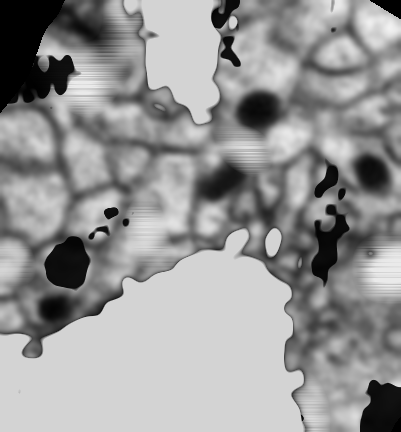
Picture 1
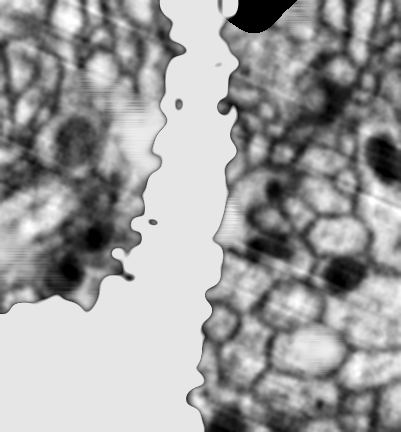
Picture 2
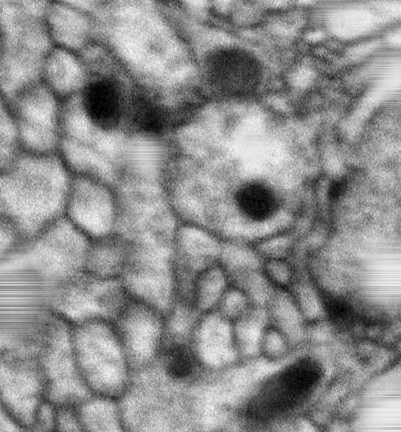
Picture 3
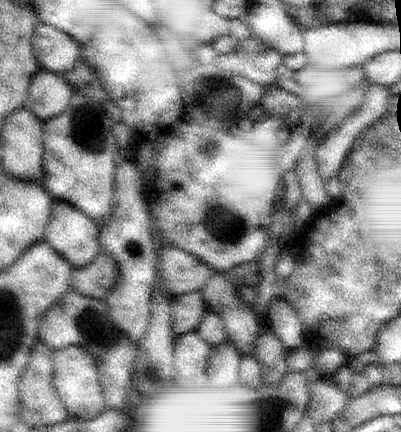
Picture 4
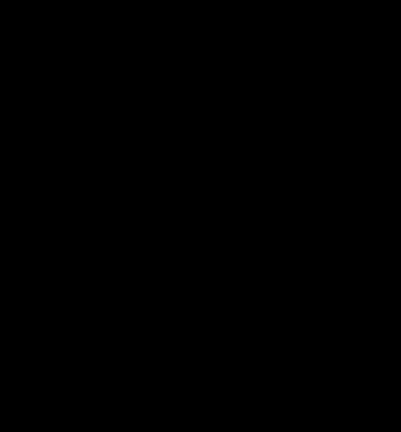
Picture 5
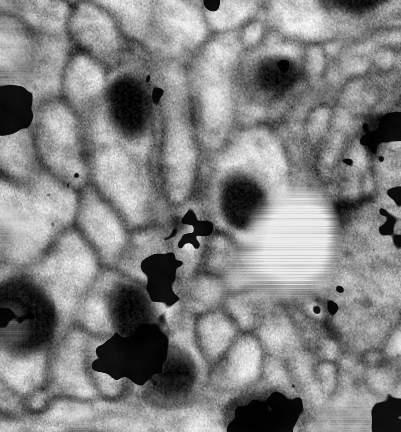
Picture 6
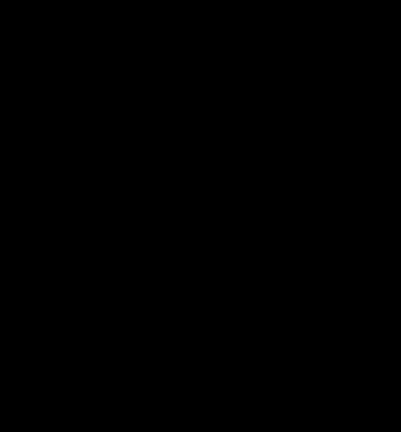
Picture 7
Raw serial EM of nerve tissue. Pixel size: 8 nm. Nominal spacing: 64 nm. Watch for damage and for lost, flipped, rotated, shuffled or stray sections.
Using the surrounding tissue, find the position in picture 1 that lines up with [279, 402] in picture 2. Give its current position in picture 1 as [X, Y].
[123, 64]

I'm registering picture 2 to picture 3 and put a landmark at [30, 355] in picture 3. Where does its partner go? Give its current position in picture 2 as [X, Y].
[289, 417]

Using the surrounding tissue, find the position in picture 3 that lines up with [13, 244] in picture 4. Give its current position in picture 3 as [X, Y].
[36, 225]

